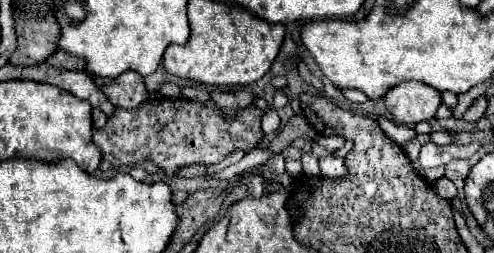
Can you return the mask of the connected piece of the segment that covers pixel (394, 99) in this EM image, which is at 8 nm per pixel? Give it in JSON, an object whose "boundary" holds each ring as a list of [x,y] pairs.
{"boundary":[[[404,82],[392,88],[384,96],[384,102],[398,122],[418,124],[434,118],[438,106],[442,104],[442,96],[432,86],[420,82]]]}

